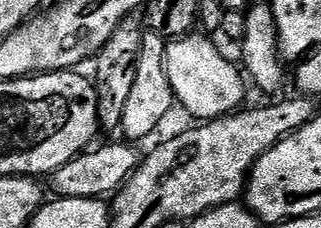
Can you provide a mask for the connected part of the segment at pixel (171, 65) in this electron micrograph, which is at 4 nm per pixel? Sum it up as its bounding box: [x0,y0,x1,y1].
[165,34,247,122]

